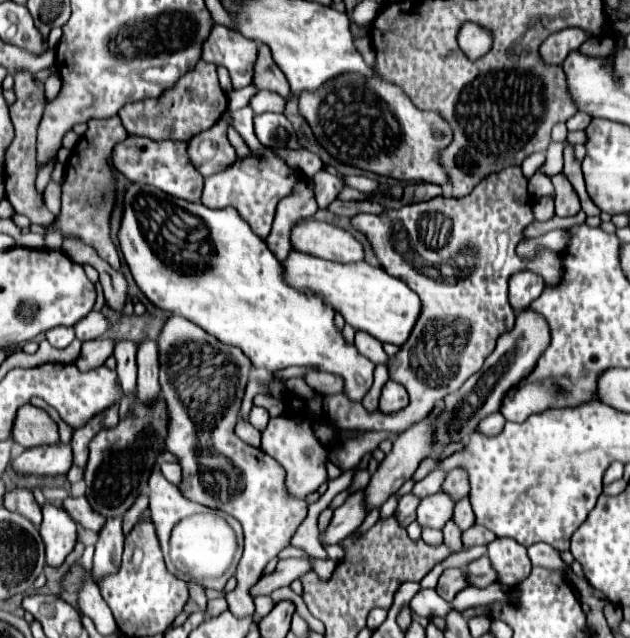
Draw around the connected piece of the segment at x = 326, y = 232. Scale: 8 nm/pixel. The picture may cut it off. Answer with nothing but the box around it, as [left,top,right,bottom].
[291,219,365,263]

